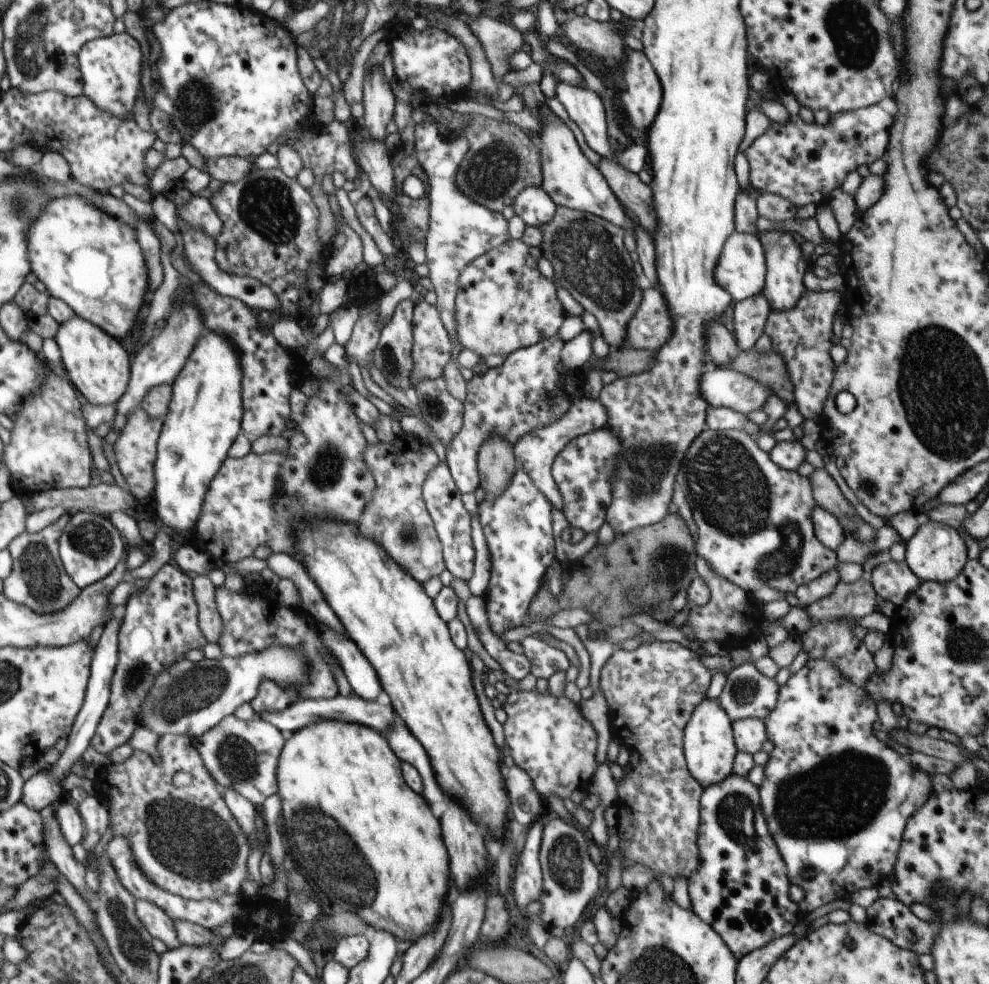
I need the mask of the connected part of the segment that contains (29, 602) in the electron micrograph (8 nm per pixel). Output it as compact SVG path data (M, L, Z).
M66 511L56 522L49 524L40 532L30 534L24 531L7 546L13 565L10 574L3 580L3 593L18 604L35 610L40 614L51 614L70 606L82 589L68 576L59 555L59 538L63 528L71 520L71 512Z

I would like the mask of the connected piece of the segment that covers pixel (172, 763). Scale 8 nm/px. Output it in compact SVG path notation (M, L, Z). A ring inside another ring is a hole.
M161 735L157 750L159 751L159 761L156 762L152 759L149 753L145 751L134 750L132 756L123 763L113 763L110 767L100 766L100 774L96 780L92 780L97 784L97 790L102 796L102 801L109 808L111 825L113 828L113 835L122 835L127 837L131 842L132 852L135 854L136 862L142 869L142 872L150 879L153 880L160 888L171 892L173 895L180 895L185 899L194 899L199 901L202 899L221 899L224 895L238 895L242 892L242 883L249 876L248 869L246 868L246 860L250 856L249 838L241 829L240 825L233 818L232 812L223 799L223 791L216 779L210 772L207 771L204 761L195 746L194 740L189 736L184 735Z

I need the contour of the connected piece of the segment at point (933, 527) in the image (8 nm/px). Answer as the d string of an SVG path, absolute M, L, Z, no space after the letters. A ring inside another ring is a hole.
M936 521L920 526L906 541L906 564L921 581L948 582L954 580L968 562L966 543L959 530Z

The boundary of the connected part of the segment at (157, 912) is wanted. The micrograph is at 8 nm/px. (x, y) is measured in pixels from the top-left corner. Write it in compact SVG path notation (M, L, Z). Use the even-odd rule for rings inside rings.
M136 899L135 911L143 927L154 939L163 940L169 946L169 950L177 949L182 945L178 940L173 920L157 904L146 899Z

